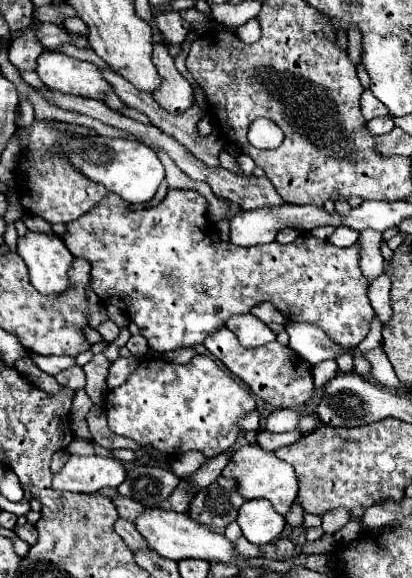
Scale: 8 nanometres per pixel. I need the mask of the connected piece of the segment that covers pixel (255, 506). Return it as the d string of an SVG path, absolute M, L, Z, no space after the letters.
M268 499L246 501L240 507L236 521L242 527L244 537L254 545L274 541L286 525L286 519L274 511L274 507L272 507L272 503L268 503Z

